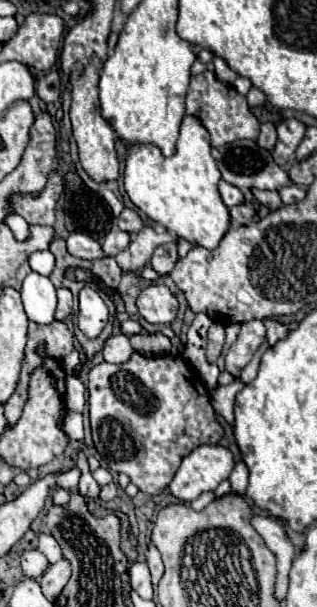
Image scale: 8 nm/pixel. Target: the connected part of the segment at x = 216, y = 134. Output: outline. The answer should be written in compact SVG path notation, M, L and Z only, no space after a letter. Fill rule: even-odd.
M204 71L192 77L186 93L186 113L200 117L202 125L210 131L212 147L220 147L236 139L256 139L260 133L260 123L252 115L246 97L238 95L234 87L228 87L222 81L218 81L212 71ZM200 109L202 109L202 115L200 115Z

